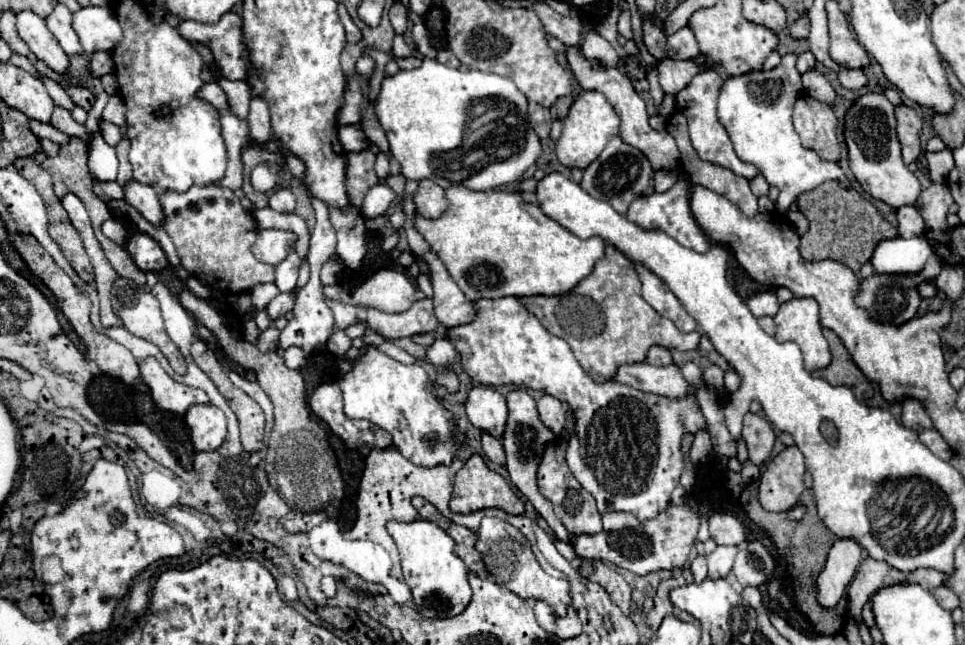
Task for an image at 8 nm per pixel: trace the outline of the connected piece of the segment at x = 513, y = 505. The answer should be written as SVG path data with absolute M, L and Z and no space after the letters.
M472 455L464 463L464 467L456 473L450 509L454 513L472 513L472 511L478 511L478 509L484 509L484 507L500 507L500 509L504 509L512 515L522 515L524 513L524 503L512 491L512 487L506 483L506 479L502 475L498 475L496 471L490 471L480 455Z

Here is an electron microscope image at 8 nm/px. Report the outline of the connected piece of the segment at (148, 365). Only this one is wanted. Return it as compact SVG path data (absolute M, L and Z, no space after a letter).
M146 357L138 365L140 365L140 375L144 383L150 387L152 399L160 409L184 415L190 405L208 403L208 395L202 389L174 381L154 357Z

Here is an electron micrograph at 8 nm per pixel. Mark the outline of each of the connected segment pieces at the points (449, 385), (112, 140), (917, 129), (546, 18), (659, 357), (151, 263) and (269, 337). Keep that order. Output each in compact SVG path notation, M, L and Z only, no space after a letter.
M440 371L438 383L444 385L448 391L456 391L456 389L458 389L458 377L456 377L456 373L452 373L452 371Z
M100 121L100 133L102 133L104 141L108 145L112 145L112 147L116 147L118 141L122 139L122 129L116 127L116 125L112 125L112 123L108 123L108 121Z
M898 105L896 107L896 131L898 139L902 145L902 157L904 163L912 163L918 159L922 147L920 147L920 133L922 133L922 121L916 115L916 111L908 105Z
M536 3L530 9L534 9L538 13L546 31L552 37L556 37L558 41L562 41L564 45L574 47L574 45L582 43L582 23L580 23L580 19L564 17L564 15L556 13L552 7L548 7L546 3Z
M654 345L654 347L650 347L650 351L646 355L646 363L650 363L650 365L672 365L674 361L672 361L672 355L668 349Z
M138 233L126 243L126 251L142 271L160 271L168 265L162 247L148 235Z
M272 323L272 325L260 335L256 347L258 347L260 351L272 351L272 349L276 349L276 337L278 337L278 329L276 329L276 325Z

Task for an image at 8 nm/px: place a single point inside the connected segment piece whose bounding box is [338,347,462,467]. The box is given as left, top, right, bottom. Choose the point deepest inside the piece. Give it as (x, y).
(397, 397)

